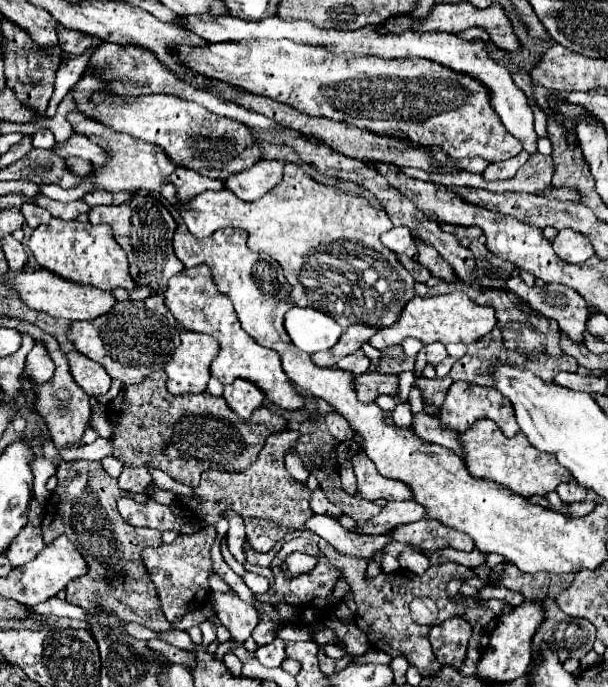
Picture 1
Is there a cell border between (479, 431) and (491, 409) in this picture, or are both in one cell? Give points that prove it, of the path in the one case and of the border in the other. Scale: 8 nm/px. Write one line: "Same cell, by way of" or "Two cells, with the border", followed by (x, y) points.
Two cells, with the border (460, 434), (463, 431), (467, 431), (479, 419), (491, 419), (492, 422), (496, 423), (496, 426), (499, 426), (505, 437), (511, 438), (520, 432)

